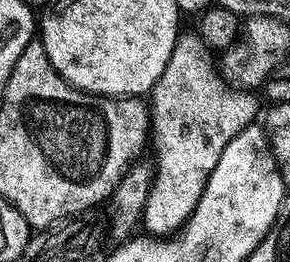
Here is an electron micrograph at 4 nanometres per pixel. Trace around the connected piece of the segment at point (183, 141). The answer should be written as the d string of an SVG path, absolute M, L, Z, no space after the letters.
M186 34L179 35L178 40L174 43L172 54L168 58L168 62L164 66L164 70L160 74L160 78L154 83L154 87L148 96L148 111L150 114L150 131L148 133L149 139L152 141L152 148L154 144L154 170L152 168L152 179L150 180L150 193L146 198L146 205L142 207L140 219L146 223L145 231L153 234L158 238L165 238L171 234L177 233L178 229L186 223L186 219L194 213L196 206L200 202L200 198L204 194L204 186L208 182L208 178L212 174L212 170L216 170L216 162L220 162L220 154L224 150L224 146L228 146L228 142L232 142L232 138L236 138L236 134L240 134L249 126L255 123L256 117L254 115L258 112L258 100L253 91L243 90L234 84L228 82L227 77L214 65L215 53L212 51L210 45L201 35L186 36Z

